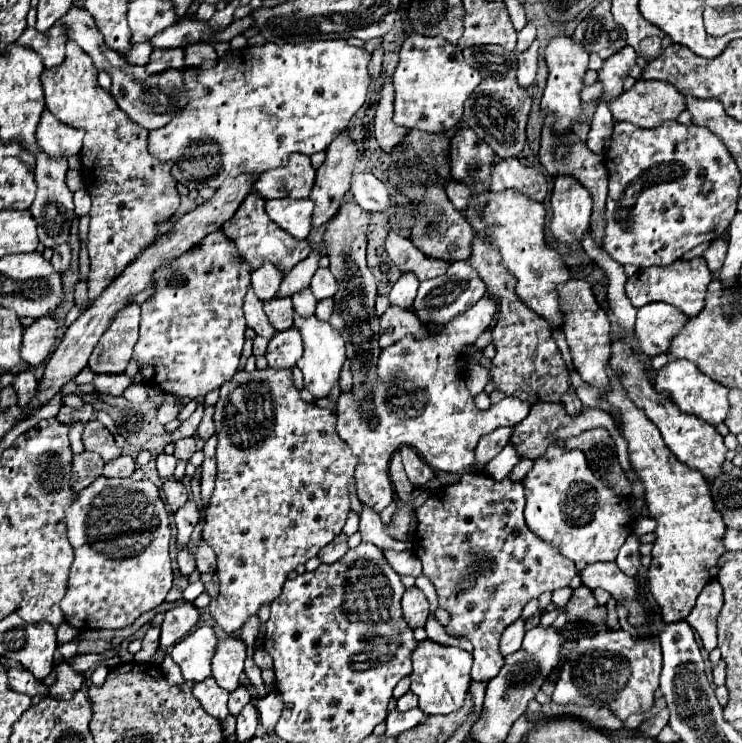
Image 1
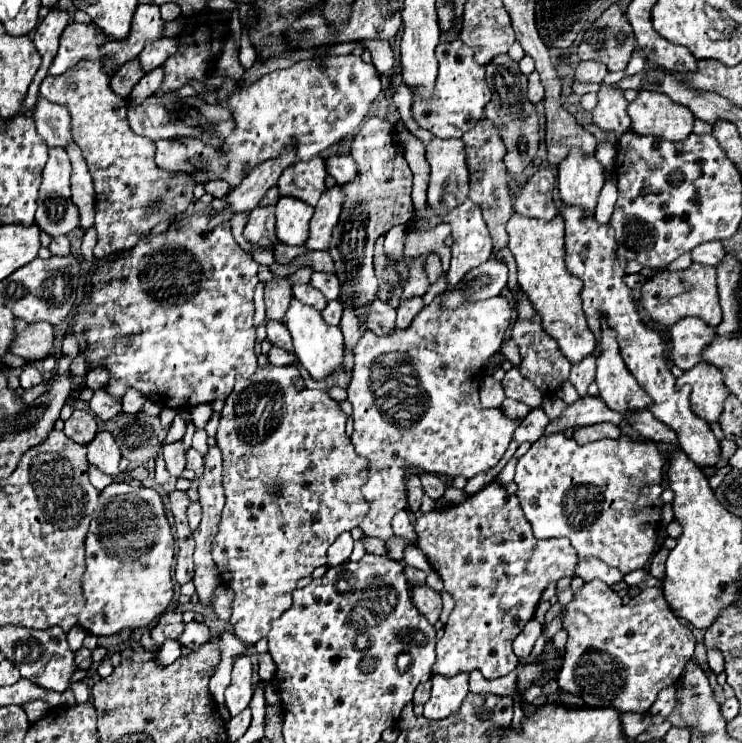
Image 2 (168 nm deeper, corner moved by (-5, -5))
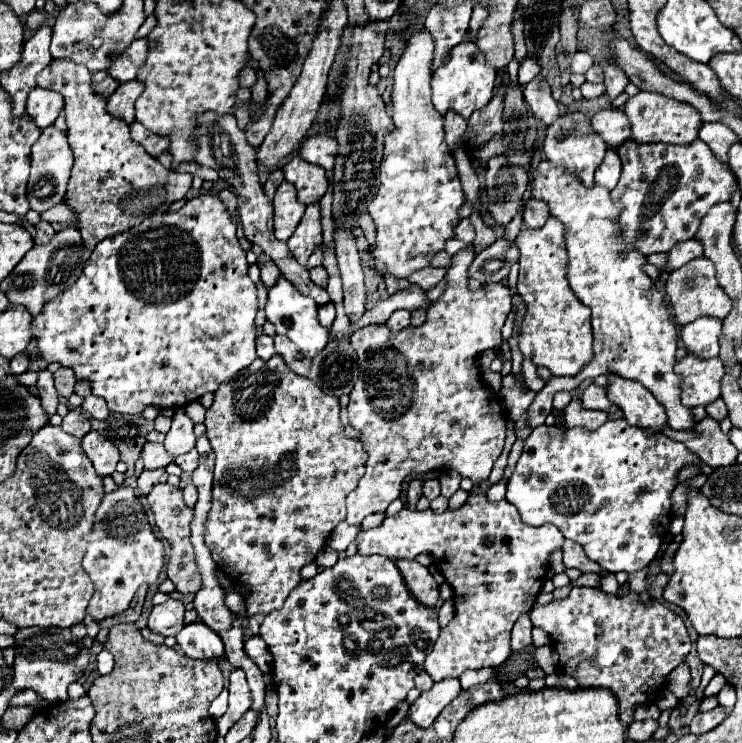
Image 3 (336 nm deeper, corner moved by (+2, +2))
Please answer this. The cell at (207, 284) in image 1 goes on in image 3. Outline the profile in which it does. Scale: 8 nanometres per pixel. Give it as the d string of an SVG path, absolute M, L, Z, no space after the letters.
M199 194L179 210L179 212L167 212L149 216L139 226L115 234L95 246L91 252L91 258L85 264L83 274L77 278L77 282L67 288L57 298L49 300L45 304L45 310L33 318L33 336L37 338L39 354L47 362L61 362L61 366L69 366L75 370L77 380L89 380L93 386L93 394L107 400L109 410L117 414L141 414L145 406L157 406L157 408L179 408L189 402L195 402L207 392L217 392L217 388L225 382L229 382L241 368L247 368L255 358L255 314L257 314L257 290L251 278L247 276L247 258L245 250L241 248L237 234L237 226L231 220L229 210L225 204L211 194Z

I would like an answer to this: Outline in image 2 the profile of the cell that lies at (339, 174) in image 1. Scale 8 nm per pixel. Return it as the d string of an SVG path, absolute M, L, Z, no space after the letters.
M340 185L326 189L316 205L316 211L310 219L310 237L304 243L308 251L328 251L332 229L338 223L342 209L342 189Z

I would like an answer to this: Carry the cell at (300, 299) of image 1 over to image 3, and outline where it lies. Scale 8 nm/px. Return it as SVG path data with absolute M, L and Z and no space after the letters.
M203 112L203 116L199 116L199 128L195 130L195 160L201 166L213 168L219 172L219 178L223 178L225 182L229 182L239 198L239 212L241 212L241 224L245 230L245 238L251 240L253 244L259 244L263 254L271 256L271 260L277 264L277 268L281 270L283 276L287 276L287 280L305 296L311 296L317 304L327 304L329 302L329 294L325 288L319 288L315 284L311 284L309 272L305 266L301 266L289 252L287 244L277 240L273 236L273 206L271 200L265 196L259 178L257 178L257 164L255 164L255 148L247 144L245 140L245 132L237 126L237 120L233 114L225 114L219 116L215 112Z

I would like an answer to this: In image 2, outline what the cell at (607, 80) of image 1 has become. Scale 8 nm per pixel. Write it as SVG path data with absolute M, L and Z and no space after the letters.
M600 85L598 105L592 111L592 121L606 133L614 133L616 137L630 131L630 117L626 113L628 101L624 93L614 85Z

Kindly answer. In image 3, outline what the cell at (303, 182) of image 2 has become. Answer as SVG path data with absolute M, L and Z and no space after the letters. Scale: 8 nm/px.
M293 156L281 170L285 172L285 180L297 188L297 198L301 204L321 200L327 190L325 170L311 162L305 162L301 156Z

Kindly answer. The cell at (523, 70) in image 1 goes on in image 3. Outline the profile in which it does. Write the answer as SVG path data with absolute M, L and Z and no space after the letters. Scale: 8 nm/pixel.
M537 74L529 84L523 86L523 96L531 106L537 120L545 122L547 126L559 118L559 104L551 96L551 88L541 74Z

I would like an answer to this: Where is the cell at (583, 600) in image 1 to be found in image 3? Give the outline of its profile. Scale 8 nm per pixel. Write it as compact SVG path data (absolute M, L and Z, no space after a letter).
M571 586L571 592L563 600L553 600L545 606L533 606L529 612L533 626L543 628L559 654L559 668L575 678L581 688L605 688L617 696L619 716L625 724L633 722L633 710L657 696L657 692L665 686L667 674L685 660L691 650L691 640L685 628L685 622L665 608L657 600L649 600L645 604L639 594L607 594L601 588L589 586Z

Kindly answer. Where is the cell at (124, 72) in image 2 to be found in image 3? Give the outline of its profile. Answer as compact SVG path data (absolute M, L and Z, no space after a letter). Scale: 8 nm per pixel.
M103 70L103 72L93 74L93 88L95 88L95 92L99 92L103 96L111 96L119 88L119 82L111 80L111 76L107 76L107 70Z

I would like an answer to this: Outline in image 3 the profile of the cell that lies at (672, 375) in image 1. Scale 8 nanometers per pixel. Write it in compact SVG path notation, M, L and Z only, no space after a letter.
M685 356L675 364L675 372L683 376L681 402L687 408L707 406L721 396L721 378L725 374L721 358L697 360L695 356Z

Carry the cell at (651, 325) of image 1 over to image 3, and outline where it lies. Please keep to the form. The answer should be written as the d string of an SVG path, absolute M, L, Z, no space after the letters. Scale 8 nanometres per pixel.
M701 316L685 326L681 326L681 340L685 344L687 354L693 354L701 360L713 358L719 354L719 334L721 334L721 320Z

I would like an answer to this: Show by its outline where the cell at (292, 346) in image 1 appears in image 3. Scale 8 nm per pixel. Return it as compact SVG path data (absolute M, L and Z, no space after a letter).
M265 334L257 336L257 356L263 358L263 360L269 360L273 354L275 354L275 350L273 350L273 338L265 336Z

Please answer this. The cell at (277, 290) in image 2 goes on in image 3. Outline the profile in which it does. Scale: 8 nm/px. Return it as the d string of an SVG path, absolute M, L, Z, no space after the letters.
M263 254L263 258L259 258L257 264L259 264L259 270L261 270L261 282L265 284L265 288L271 288L271 284L275 284L275 280L281 276L279 268L265 254Z

